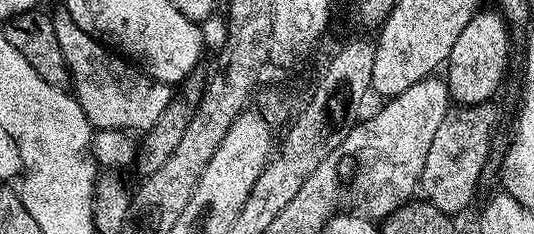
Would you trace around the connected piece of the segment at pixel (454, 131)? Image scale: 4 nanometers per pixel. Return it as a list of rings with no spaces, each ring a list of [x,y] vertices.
[[[486,102],[483,104],[466,104],[464,106],[450,107],[449,113],[443,118],[443,122],[439,126],[439,130],[435,130],[435,139],[431,141],[431,150],[427,154],[427,162],[423,162],[423,174],[421,175],[421,187],[419,192],[428,203],[433,204],[445,216],[450,218],[456,217],[456,212],[463,211],[477,196],[477,184],[480,185],[482,183],[481,175],[483,174],[485,165],[490,163],[491,156],[489,156],[489,151],[493,148],[493,131],[497,128],[497,112],[492,108],[493,106],[492,103]]]

